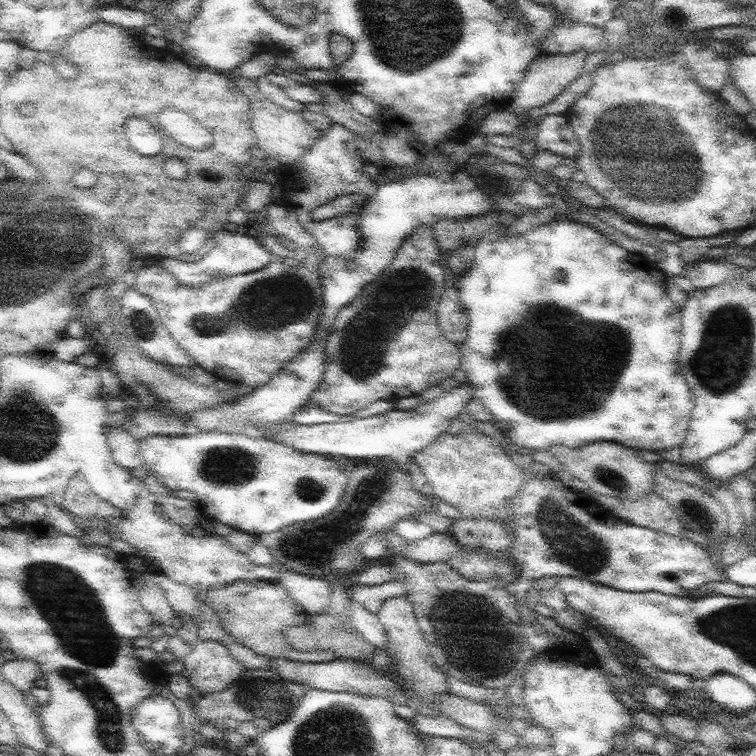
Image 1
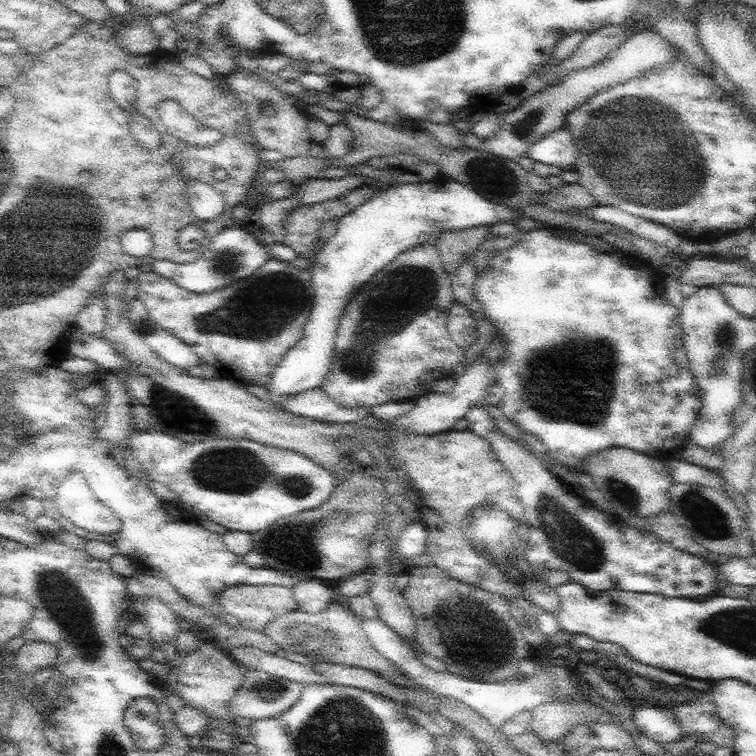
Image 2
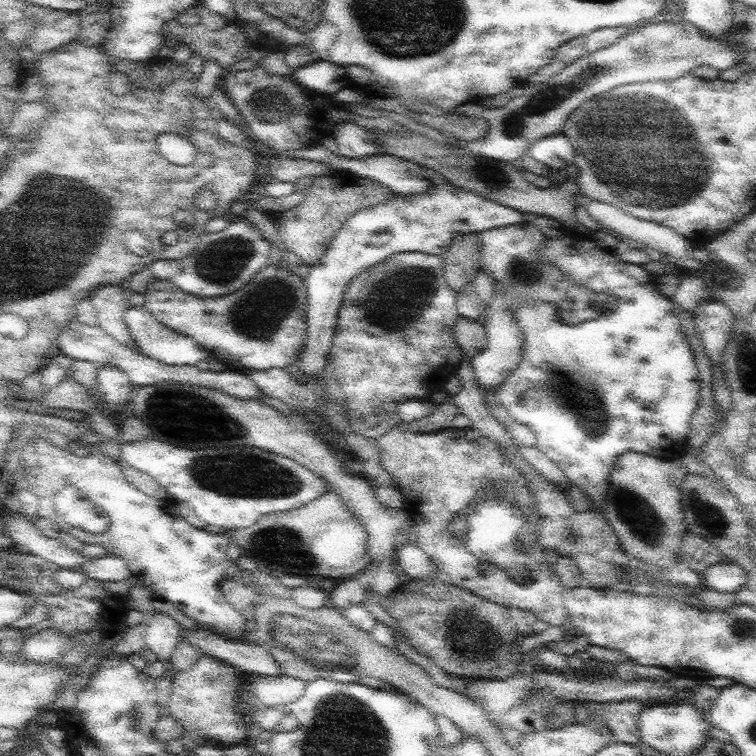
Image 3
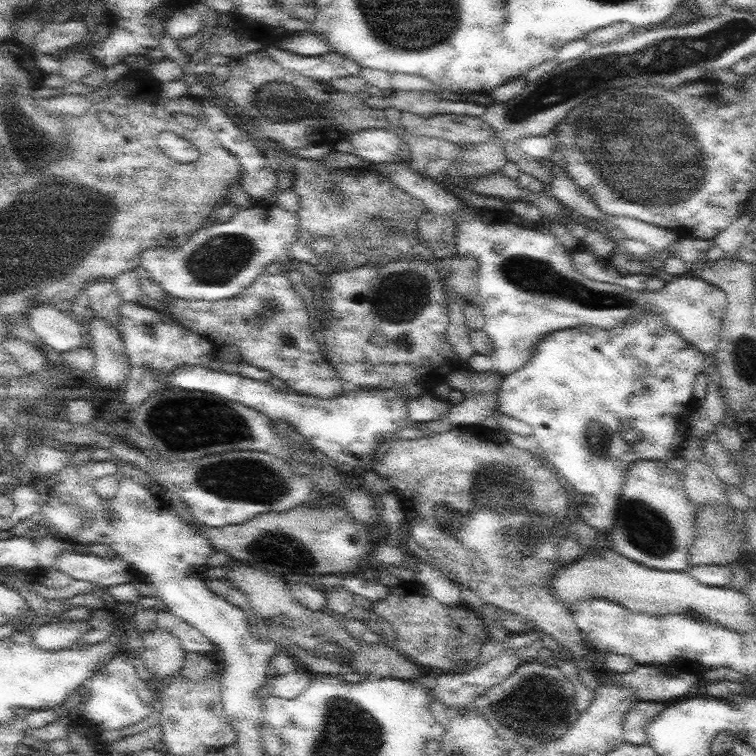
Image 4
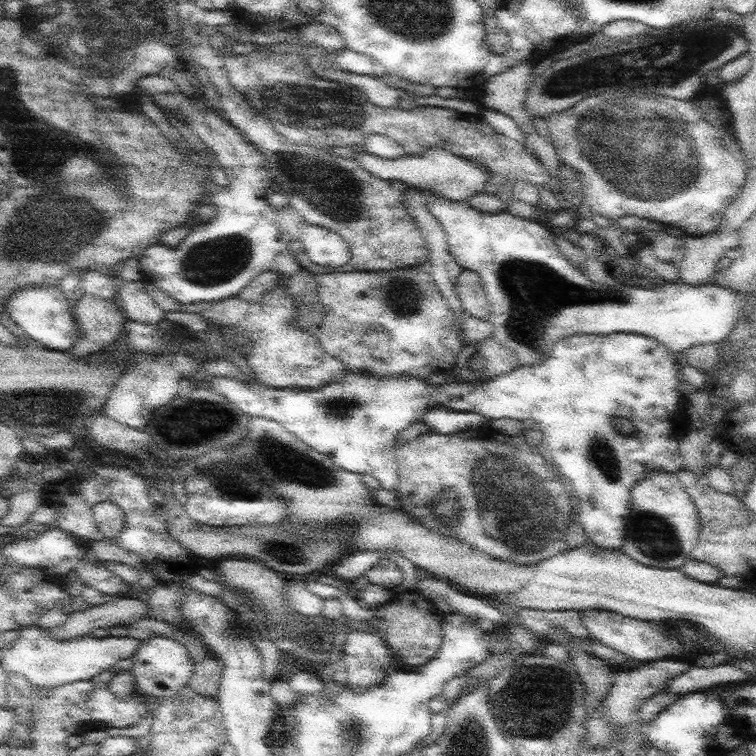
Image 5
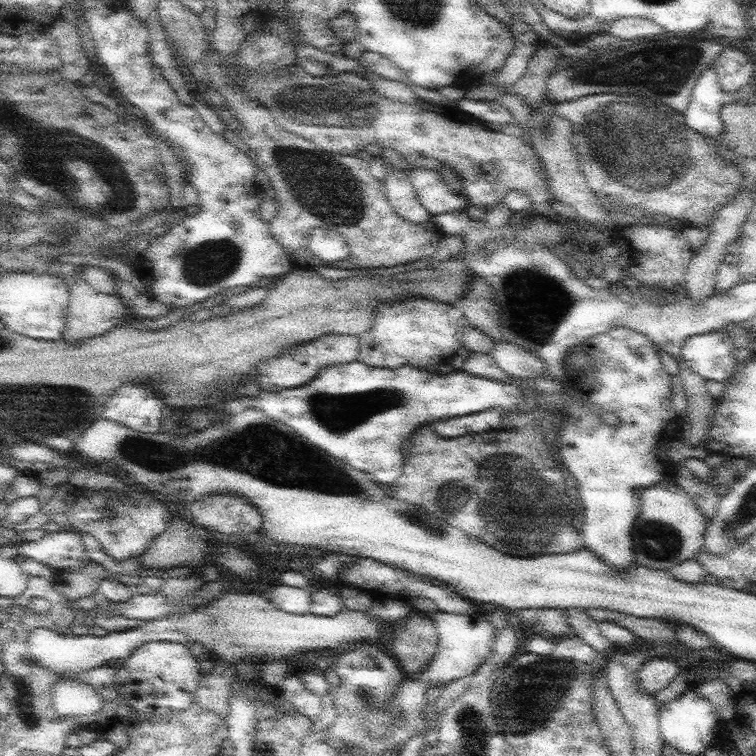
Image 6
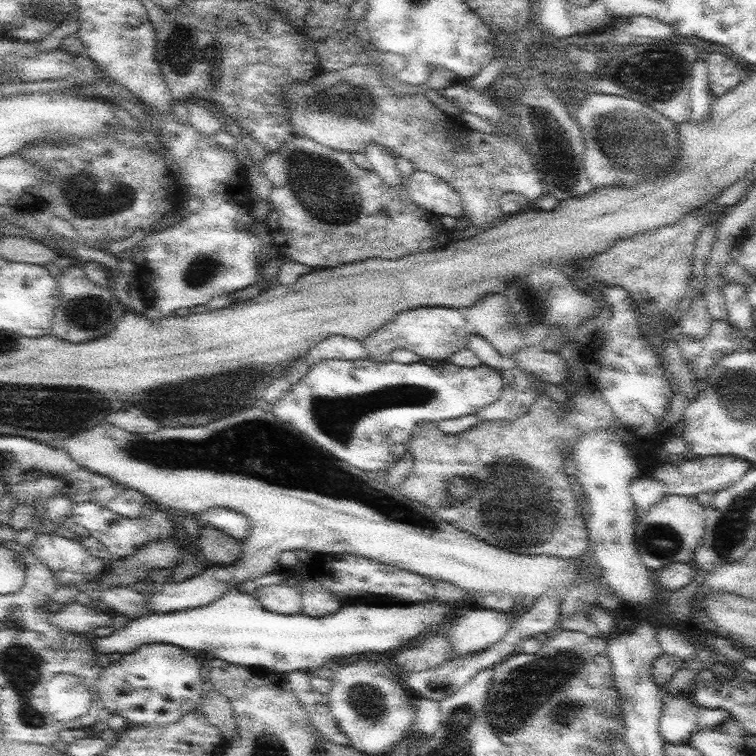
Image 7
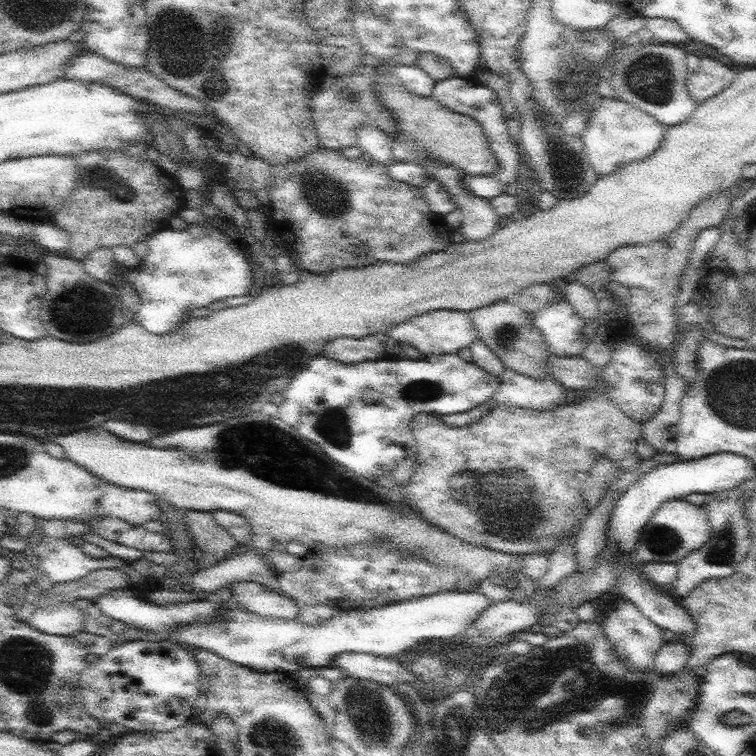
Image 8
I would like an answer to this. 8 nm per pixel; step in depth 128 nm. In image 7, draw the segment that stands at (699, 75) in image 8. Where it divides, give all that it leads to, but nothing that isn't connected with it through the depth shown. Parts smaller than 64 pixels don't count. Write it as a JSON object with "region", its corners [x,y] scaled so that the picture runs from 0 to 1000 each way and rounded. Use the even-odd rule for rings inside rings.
{"region":[[[952,65],[952,69],[944,69],[939,74],[931,71],[931,77],[939,94],[939,118],[947,130],[958,127],[968,116],[974,116],[984,103],[992,101],[989,85],[979,82],[981,75],[972,74],[958,65]],[[955,69],[960,69],[960,71],[955,71]]]}

